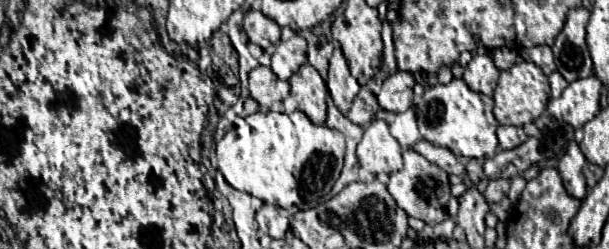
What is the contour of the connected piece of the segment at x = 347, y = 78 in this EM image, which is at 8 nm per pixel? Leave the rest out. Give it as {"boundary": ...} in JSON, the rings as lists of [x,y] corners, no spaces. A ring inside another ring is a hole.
{"boundary":[[[336,47],[334,53],[332,53],[326,85],[328,85],[328,91],[330,91],[336,107],[342,113],[346,113],[352,105],[352,99],[360,91],[360,85],[356,83],[356,79],[352,79],[350,71],[348,71],[348,63],[346,63],[344,53],[340,51],[340,47]]]}

